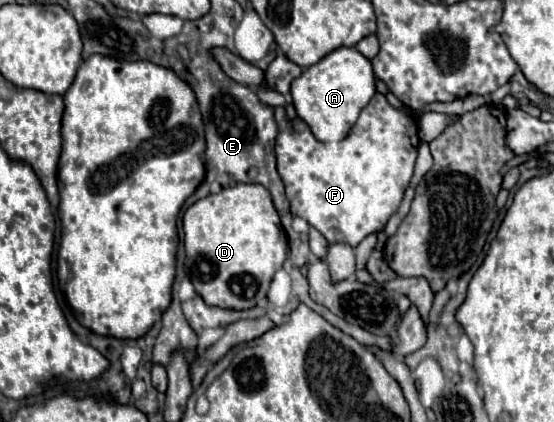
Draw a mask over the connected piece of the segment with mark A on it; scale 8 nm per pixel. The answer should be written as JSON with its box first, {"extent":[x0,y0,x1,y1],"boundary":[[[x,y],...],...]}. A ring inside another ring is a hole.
{"extent":[291,47,377,143],"boundary":[[[339,47],[331,51],[291,83],[291,97],[297,115],[309,125],[311,133],[325,143],[341,141],[349,135],[361,109],[371,101],[375,91],[377,87],[371,61],[355,47]]]}

